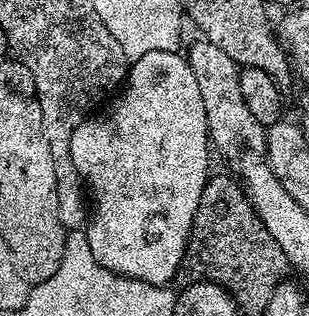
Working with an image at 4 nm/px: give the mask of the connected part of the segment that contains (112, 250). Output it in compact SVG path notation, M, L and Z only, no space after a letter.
M152 50L133 61L129 65L121 92L122 97L103 116L91 115L82 120L80 126L76 126L76 130L72 134L72 146L70 147L72 150L72 166L76 166L78 177L88 189L88 196L92 201L92 215L85 225L84 235L88 238L92 258L96 258L96 262L100 262L100 266L104 266L117 276L127 276L140 282L166 286L171 283L169 280L173 281L178 275L178 267L184 258L184 250L188 246L188 238L192 230L192 218L196 218L196 206L200 206L200 194L204 194L204 186L212 172L210 169L212 141L210 133L206 130L204 98L200 98L200 86L196 82L196 74L192 74L190 61L181 51Z

